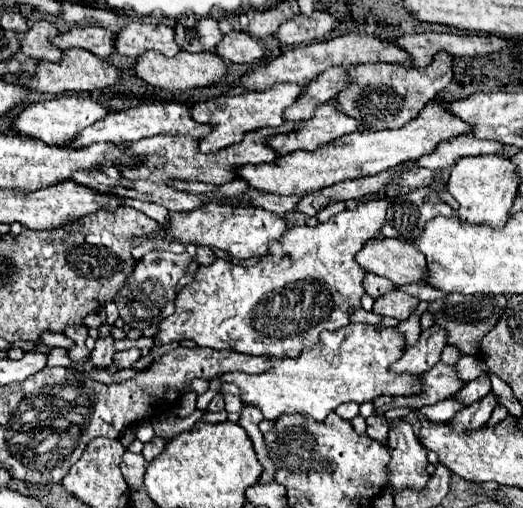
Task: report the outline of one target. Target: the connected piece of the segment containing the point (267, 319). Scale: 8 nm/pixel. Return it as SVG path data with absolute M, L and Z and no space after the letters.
M378 196L374 200L358 204L354 210L344 210L314 228L294 226L282 236L280 242L270 248L268 256L260 258L258 264L250 268L236 266L232 262L226 262L224 258L216 258L210 266L200 266L196 270L196 280L180 290L174 314L160 322L154 336L154 346L188 338L194 340L198 346L282 360L296 358L302 350L320 344L320 332L324 328L336 332L338 328L350 324L350 314L360 308L360 298L366 294L362 286L366 270L356 262L356 254L368 240L380 236L390 200L394 198Z

